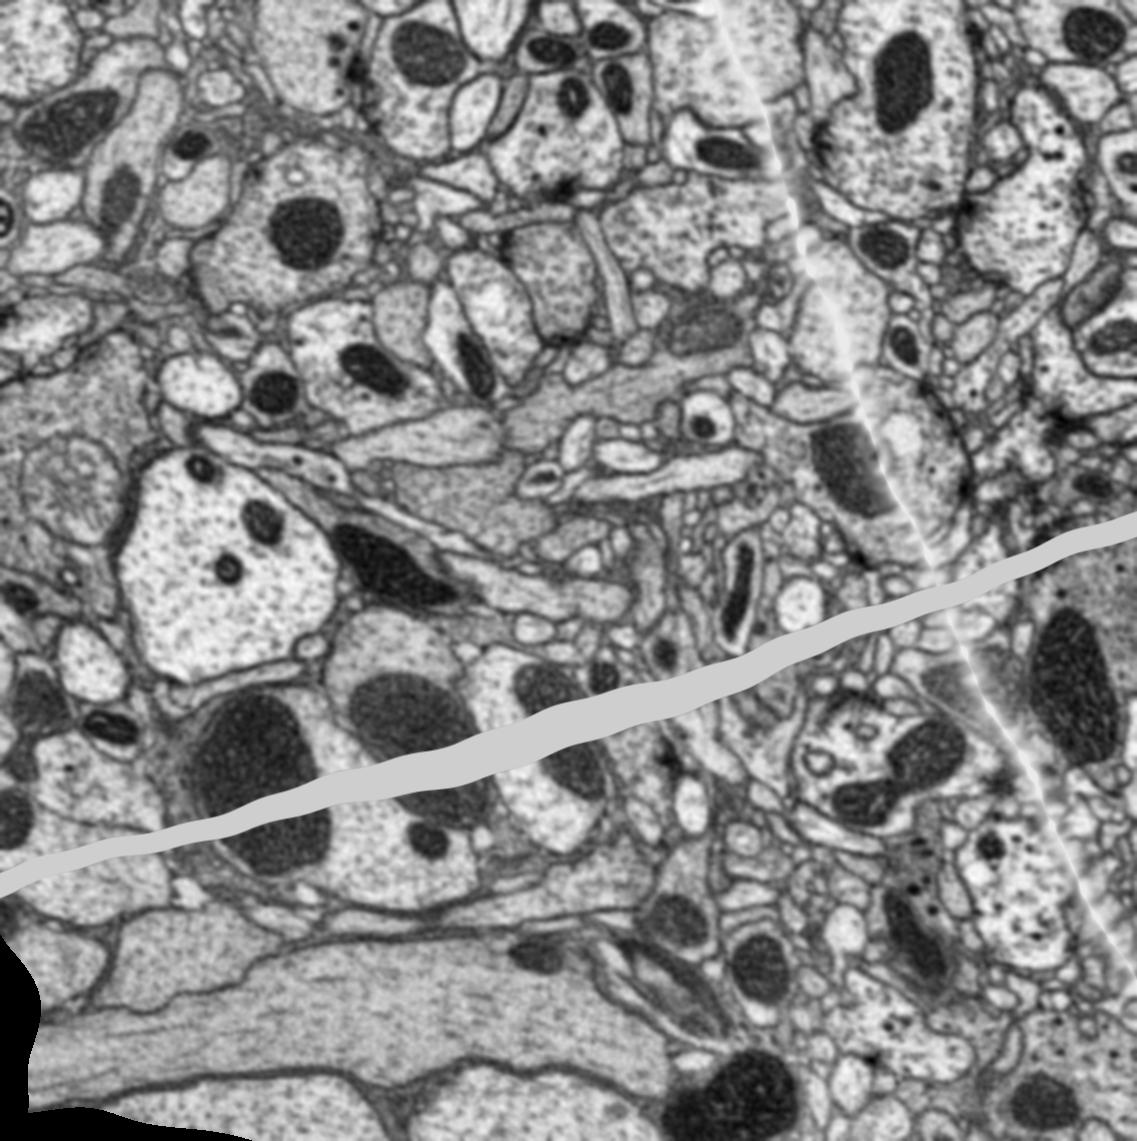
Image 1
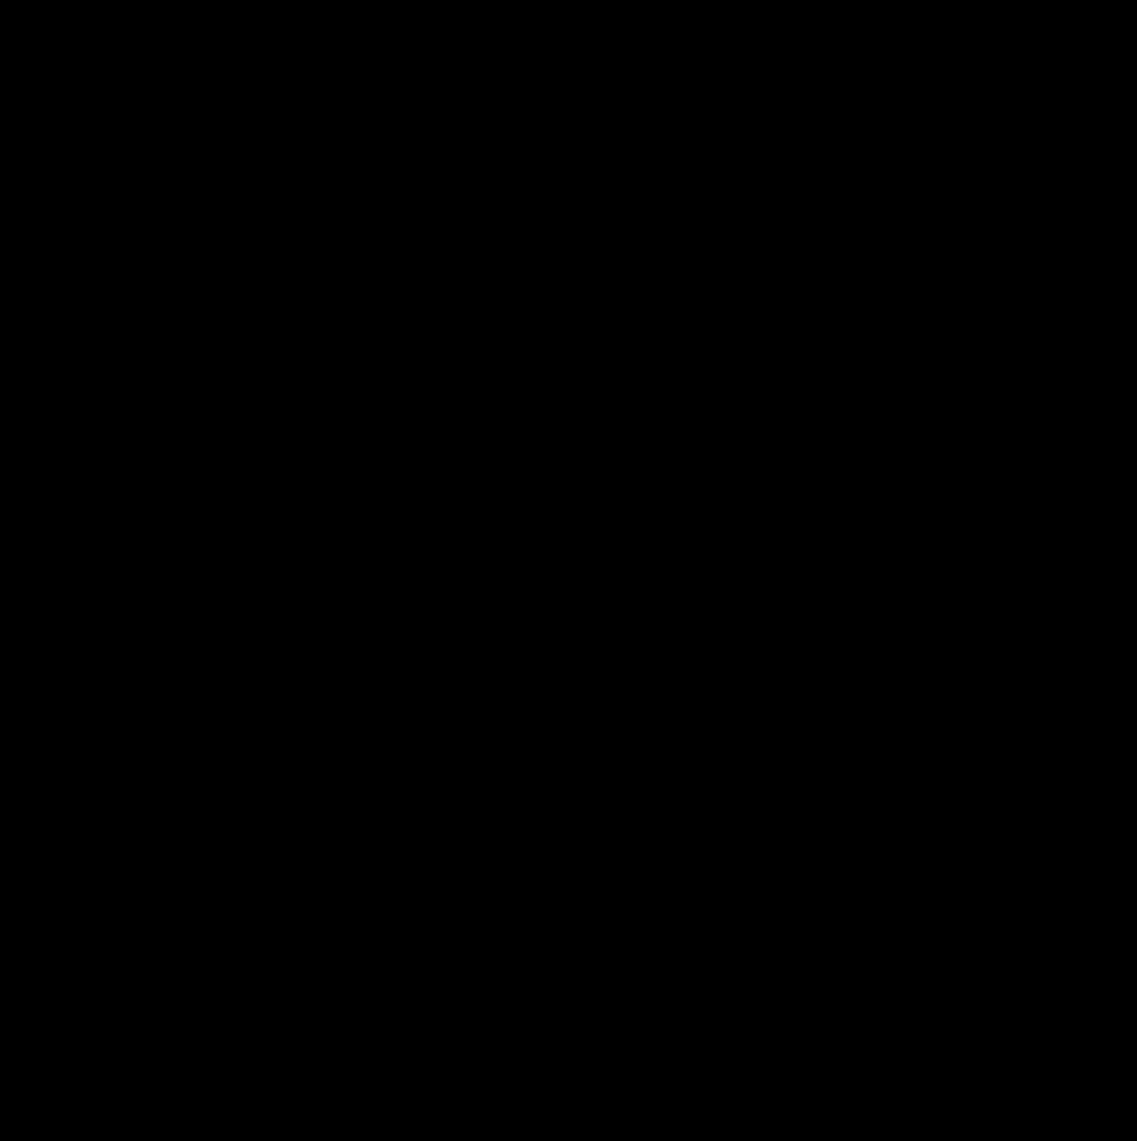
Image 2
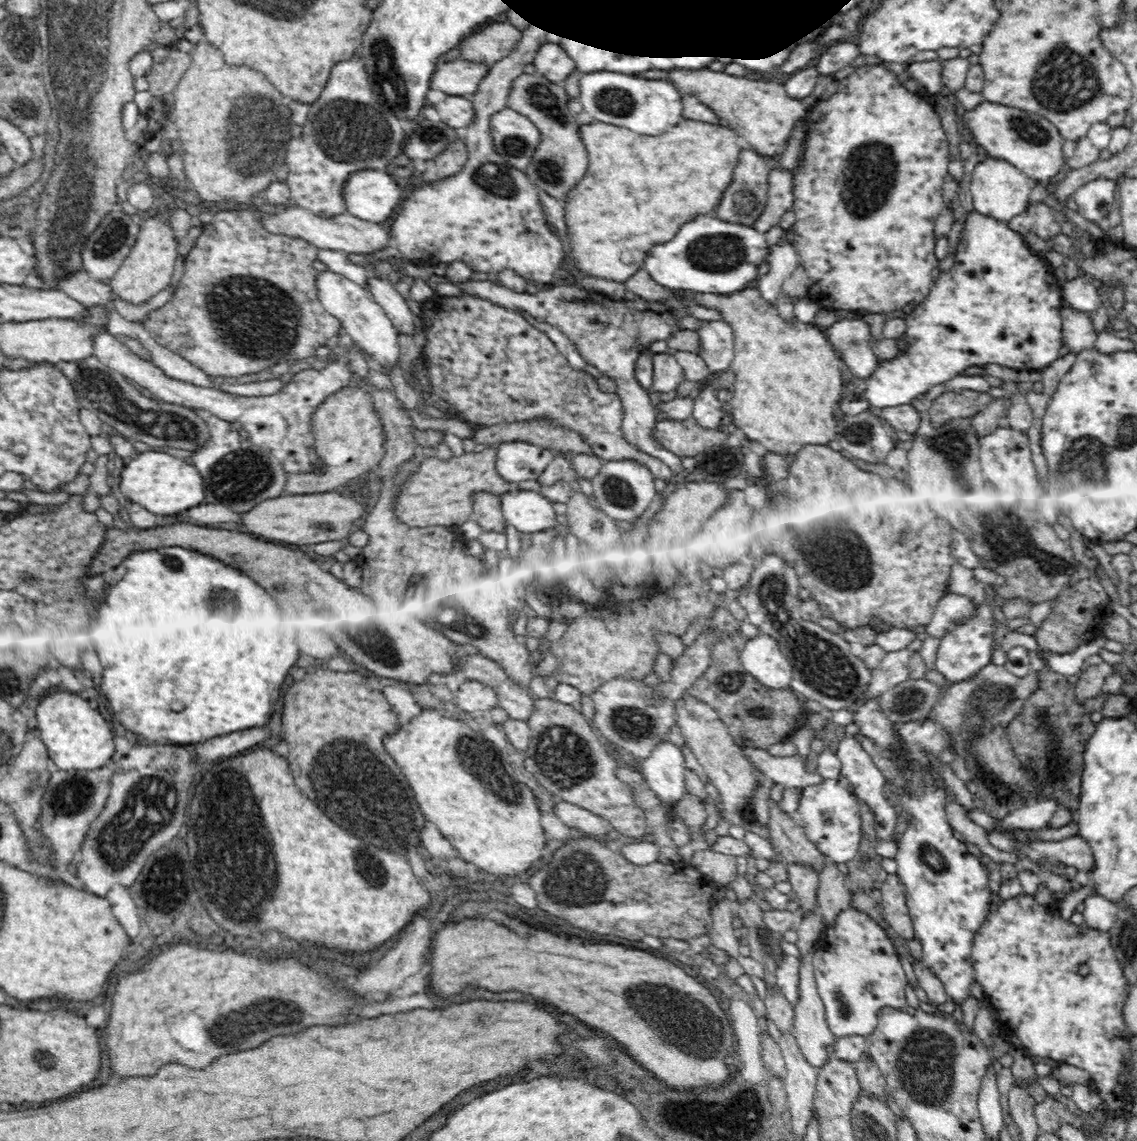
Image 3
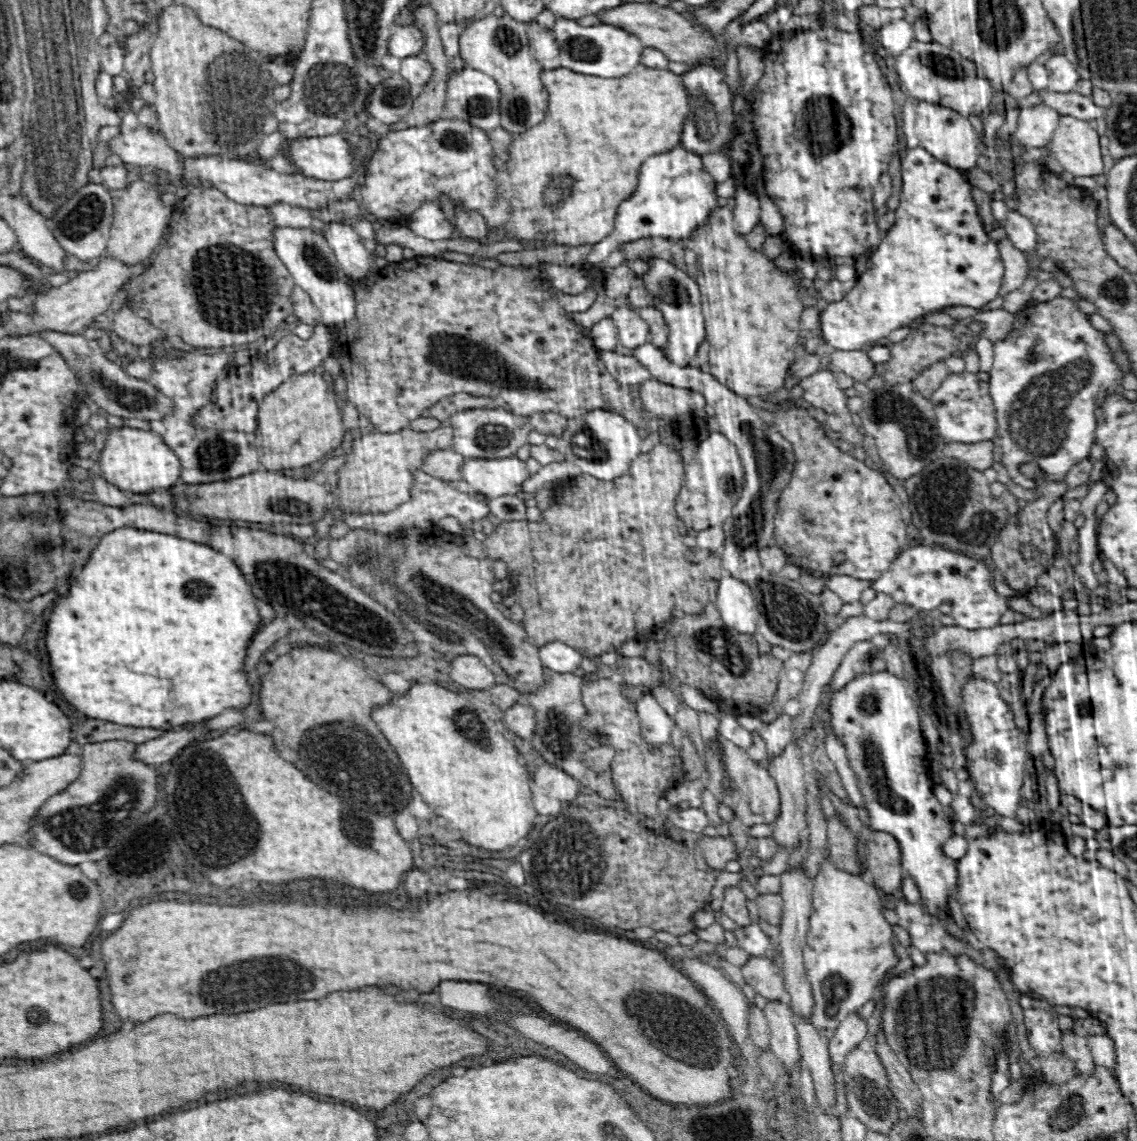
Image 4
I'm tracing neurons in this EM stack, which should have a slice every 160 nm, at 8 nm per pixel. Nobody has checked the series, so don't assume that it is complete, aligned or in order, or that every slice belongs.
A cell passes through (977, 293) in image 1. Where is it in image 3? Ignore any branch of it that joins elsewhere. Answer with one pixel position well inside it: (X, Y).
(957, 404)

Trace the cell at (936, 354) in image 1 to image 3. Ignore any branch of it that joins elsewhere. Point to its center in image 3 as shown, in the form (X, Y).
(849, 337)

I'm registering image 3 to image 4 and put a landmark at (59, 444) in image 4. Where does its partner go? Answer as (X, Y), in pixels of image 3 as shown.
(81, 462)

